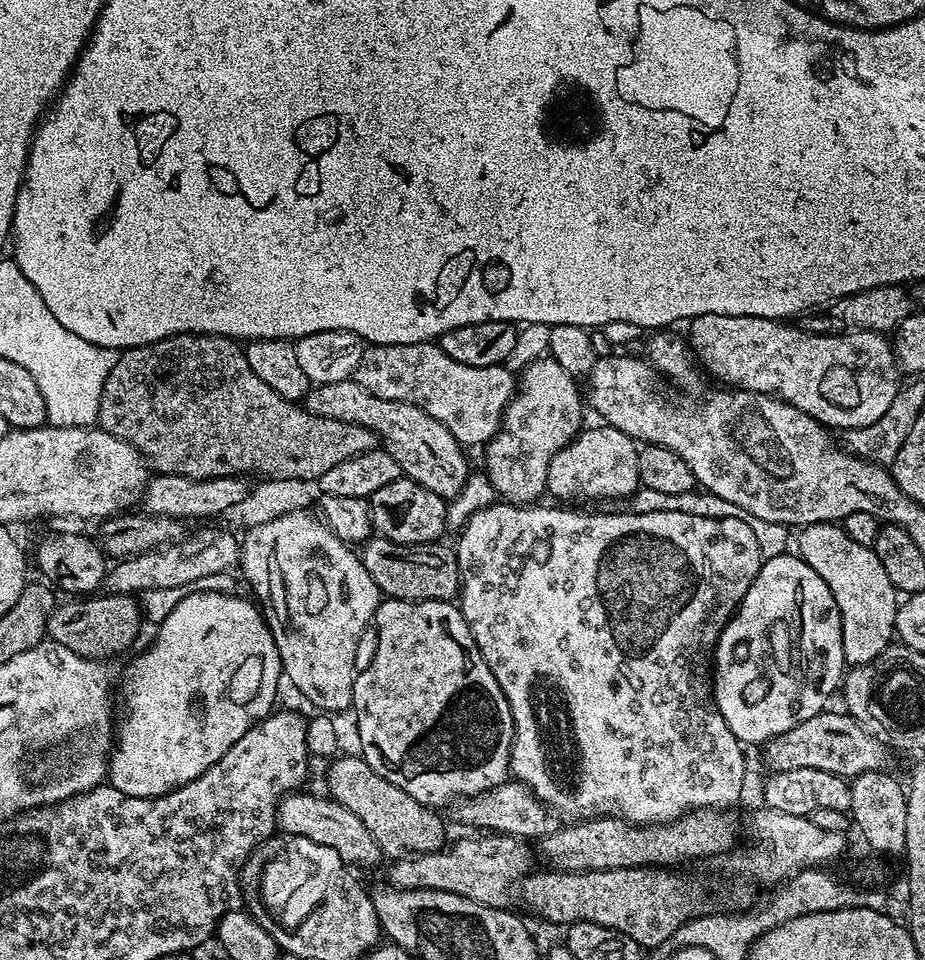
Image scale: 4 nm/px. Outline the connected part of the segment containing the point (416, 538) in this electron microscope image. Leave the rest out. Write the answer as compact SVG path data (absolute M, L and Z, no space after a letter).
M407 478L390 482L390 486L382 486L382 490L374 490L367 501L375 535L398 545L435 544L443 537L440 535L444 527L450 524L445 497Z

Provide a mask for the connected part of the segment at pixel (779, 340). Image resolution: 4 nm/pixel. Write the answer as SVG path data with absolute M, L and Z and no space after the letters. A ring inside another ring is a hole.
M702 314L695 316L687 325L686 339L688 347L692 349L692 355L696 357L699 367L705 373L709 372L716 380L721 380L724 386L739 386L745 392L765 392L768 396L779 396L781 400L785 400L787 404L792 404L798 410L802 410L806 414L810 414L810 418L814 418L818 423L827 426L829 429L847 430L850 428L861 428L862 426L870 426L870 422L878 422L878 418L882 418L882 414L886 414L886 410L890 410L890 402L894 402L894 398L900 392L902 387L902 369L896 362L896 354L892 351L892 345L887 335L879 332L849 332L846 336L815 336L809 332L803 332L799 326L792 328L788 322L778 320L767 320L766 318L758 318L757 316L731 316L730 314Z

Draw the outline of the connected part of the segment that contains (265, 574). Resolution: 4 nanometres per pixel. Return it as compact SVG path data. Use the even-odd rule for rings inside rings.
M303 510L282 514L281 517L274 518L273 521L266 522L264 525L256 525L248 528L240 540L240 563L239 571L244 571L244 576L248 579L248 584L252 587L251 595L258 601L259 607L266 613L268 629L272 631L274 642L278 646L280 655L280 667L283 675L313 704L316 710L321 713L333 714L344 709L351 709L352 706L352 683L356 681L358 663L356 664L356 651L360 648L360 639L364 636L364 631L369 631L373 623L376 608L380 605L382 593L374 579L367 573L366 566L363 565L361 557L349 545L344 544L339 538L324 525L323 519L315 511Z

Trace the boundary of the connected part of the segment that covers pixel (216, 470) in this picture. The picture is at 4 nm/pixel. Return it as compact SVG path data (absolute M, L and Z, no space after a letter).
M169 336L166 340L159 340L146 346L123 349L114 362L114 370L106 378L106 386L102 386L102 398L98 402L98 424L104 431L114 434L122 442L126 442L138 450L143 456L149 469L159 475L178 475L182 478L194 480L220 479L223 476L247 477L247 472L253 472L256 478L270 480L285 480L298 478L299 480L319 480L326 470L331 470L351 456L372 452L378 446L378 438L366 426L354 426L346 422L334 422L334 418L318 418L318 414L310 414L299 403L287 400L278 395L254 370L250 370L250 362L246 362L244 348L229 336Z

